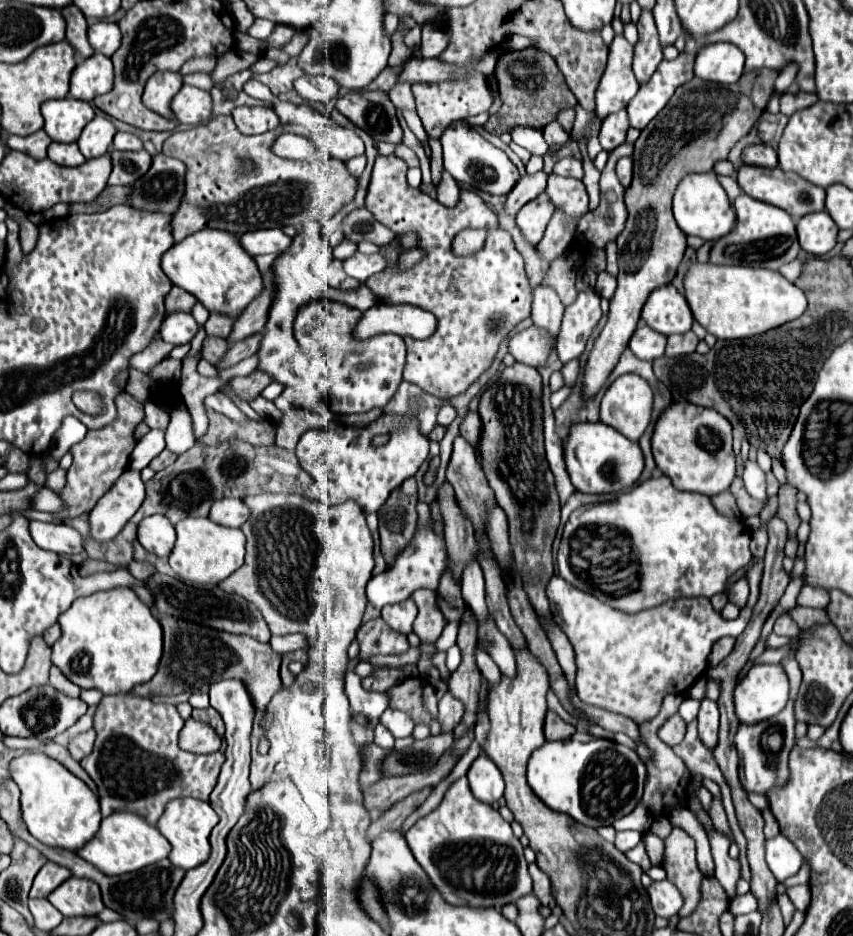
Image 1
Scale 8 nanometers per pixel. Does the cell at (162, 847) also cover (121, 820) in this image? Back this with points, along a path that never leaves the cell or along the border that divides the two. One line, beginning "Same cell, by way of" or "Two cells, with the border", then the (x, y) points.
Same cell, by way of (152, 837)

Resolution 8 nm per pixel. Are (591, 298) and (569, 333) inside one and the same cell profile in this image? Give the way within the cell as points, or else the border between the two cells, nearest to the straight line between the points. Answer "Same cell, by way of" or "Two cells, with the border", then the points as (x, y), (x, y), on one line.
Same cell, by way of (588, 310), (571, 333)

